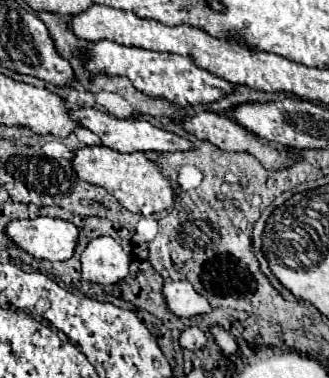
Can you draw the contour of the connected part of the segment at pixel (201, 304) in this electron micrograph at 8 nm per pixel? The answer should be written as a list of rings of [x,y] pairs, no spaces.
[[[165,281],[163,297],[167,307],[177,317],[193,317],[211,311],[209,301],[203,295],[199,295],[189,281]]]

